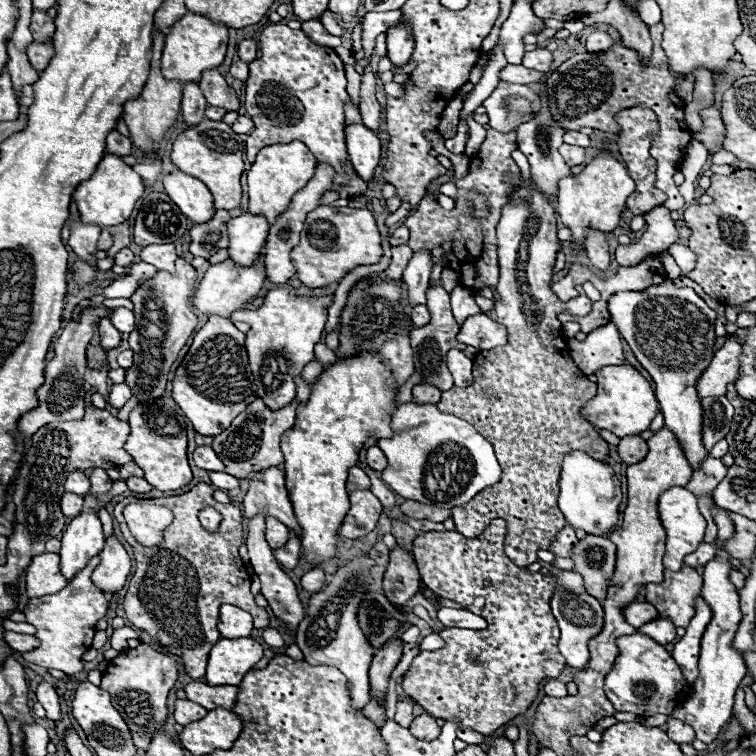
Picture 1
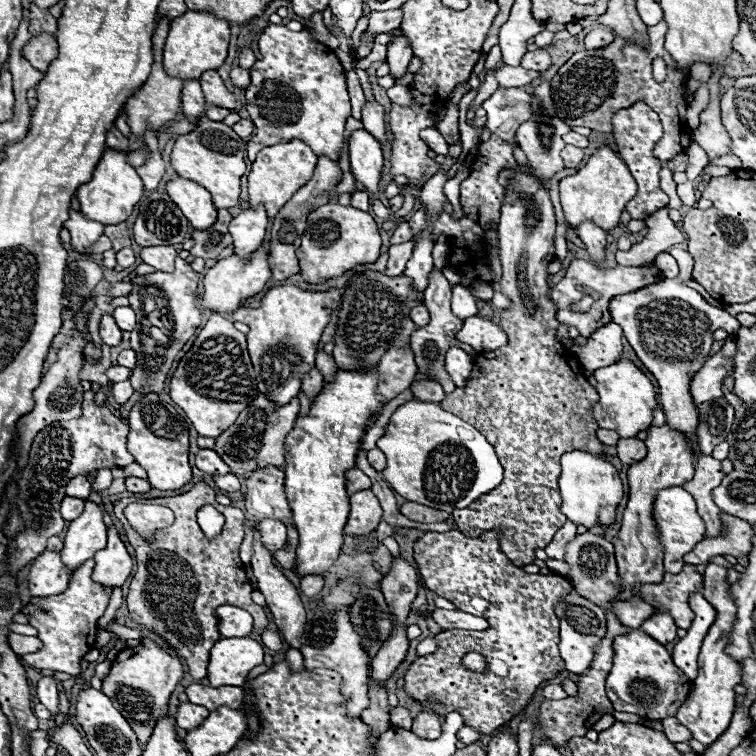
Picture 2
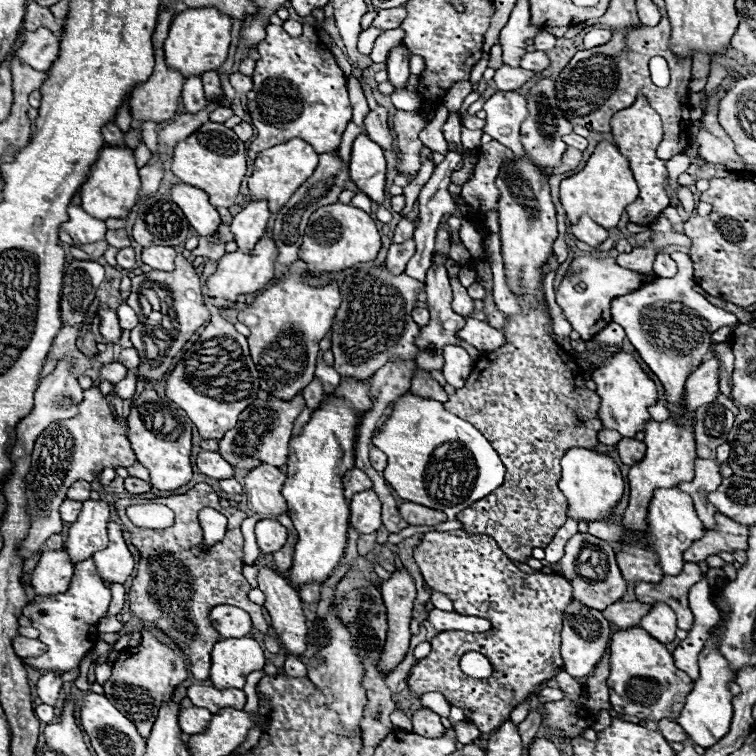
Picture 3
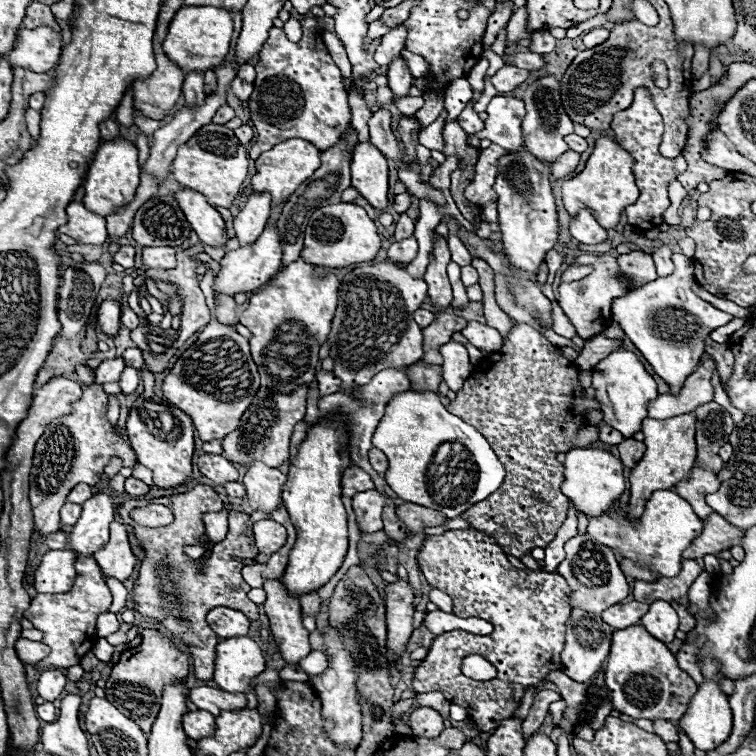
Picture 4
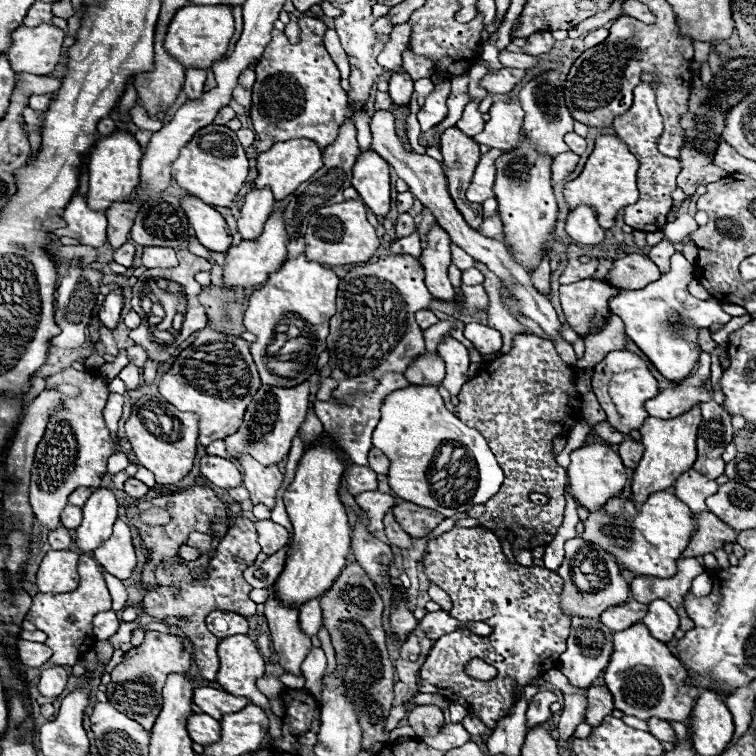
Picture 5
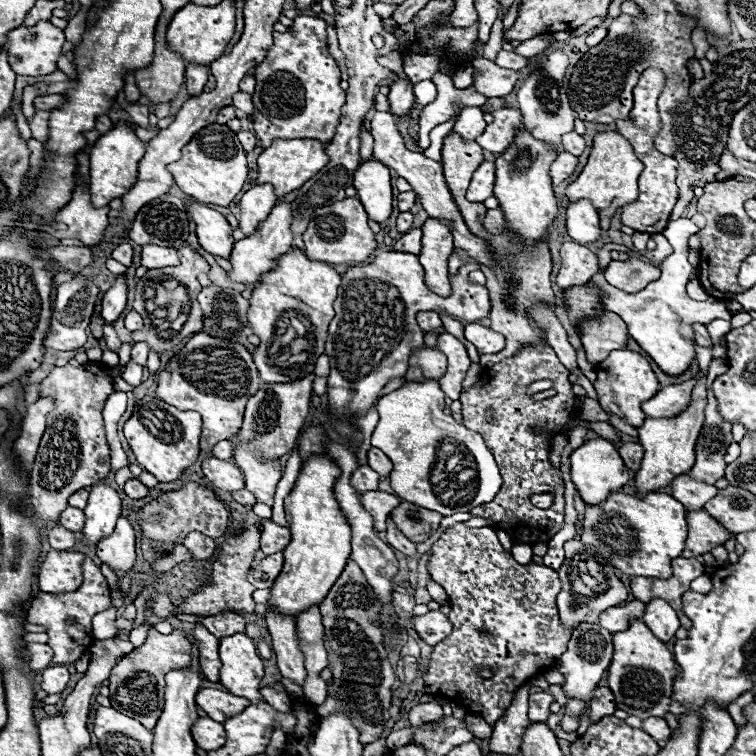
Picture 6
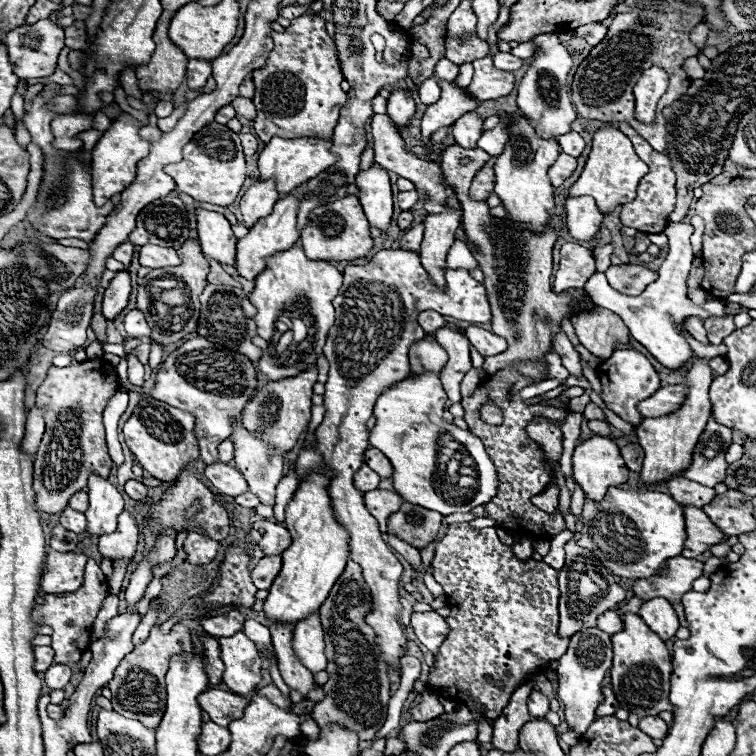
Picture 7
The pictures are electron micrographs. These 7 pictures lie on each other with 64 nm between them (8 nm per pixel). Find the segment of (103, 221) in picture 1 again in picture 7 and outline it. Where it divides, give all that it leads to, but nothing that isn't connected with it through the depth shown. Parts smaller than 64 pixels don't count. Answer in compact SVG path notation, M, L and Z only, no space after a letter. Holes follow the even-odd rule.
M122 114L112 122L112 126L102 134L92 150L92 188L94 188L94 204L104 206L114 194L124 192L128 184L136 178L136 164L148 156L150 142L138 136L138 130L148 122L138 122L130 114Z

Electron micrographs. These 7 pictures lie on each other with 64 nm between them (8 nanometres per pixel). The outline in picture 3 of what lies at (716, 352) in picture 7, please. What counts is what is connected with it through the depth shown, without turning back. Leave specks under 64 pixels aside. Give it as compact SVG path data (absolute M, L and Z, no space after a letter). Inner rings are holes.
M710 358L702 362L686 380L684 392L684 408L694 412L702 404L710 404L718 396L718 380L720 380L720 360ZM658 400L654 406L650 406L650 414L654 422L664 422L670 418L670 412L666 408L666 400Z

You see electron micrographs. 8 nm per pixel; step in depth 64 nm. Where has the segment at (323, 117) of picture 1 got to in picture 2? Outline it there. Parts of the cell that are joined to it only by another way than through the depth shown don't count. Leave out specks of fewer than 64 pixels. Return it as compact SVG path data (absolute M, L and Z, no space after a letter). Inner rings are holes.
M270 24L260 34L258 46L262 60L254 62L250 70L252 80L246 88L246 110L256 126L256 136L250 136L248 140L248 158L254 160L264 146L298 138L304 140L316 152L316 156L328 156L330 160L338 160L344 146L344 122L350 116L350 98L346 92L344 68L336 54L328 46L316 42L308 30L292 32L284 24Z

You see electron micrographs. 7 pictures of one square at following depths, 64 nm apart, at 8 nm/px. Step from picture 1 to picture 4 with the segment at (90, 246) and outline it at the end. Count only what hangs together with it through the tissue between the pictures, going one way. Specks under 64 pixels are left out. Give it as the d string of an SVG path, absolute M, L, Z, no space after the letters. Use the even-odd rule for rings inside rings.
M72 202L66 208L68 224L60 226L60 234L68 234L78 244L104 244L106 234L106 220L98 214L92 214L84 208L82 202Z

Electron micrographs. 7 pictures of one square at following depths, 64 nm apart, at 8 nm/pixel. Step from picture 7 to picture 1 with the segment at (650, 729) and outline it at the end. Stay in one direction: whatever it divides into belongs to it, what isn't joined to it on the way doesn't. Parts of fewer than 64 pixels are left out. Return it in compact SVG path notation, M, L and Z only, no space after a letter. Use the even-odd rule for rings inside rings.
M670 718L670 720L666 722L666 726L668 726L666 732L668 732L670 740L674 740L674 742L678 742L678 744L690 744L690 742L696 738L692 726L688 726L688 724L684 724L684 722L676 720L676 718Z

